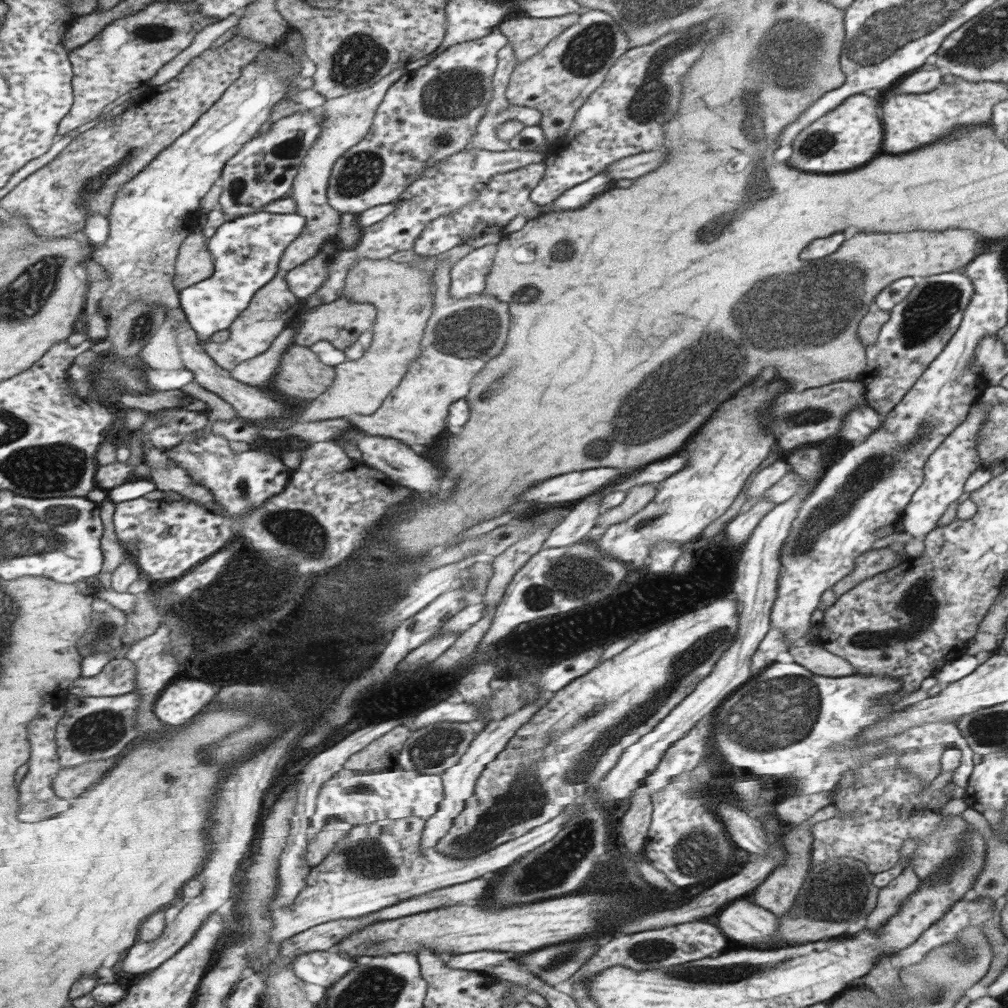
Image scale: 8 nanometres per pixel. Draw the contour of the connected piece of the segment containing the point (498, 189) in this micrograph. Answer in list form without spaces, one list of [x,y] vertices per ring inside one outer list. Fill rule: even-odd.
[[[531,164],[531,166],[519,168],[509,174],[493,176],[485,186],[481,186],[475,192],[477,200],[473,200],[471,206],[467,206],[459,212],[453,212],[451,216],[441,216],[439,220],[433,220],[423,230],[423,234],[415,240],[413,252],[421,258],[439,256],[455,246],[461,246],[473,234],[489,234],[489,232],[497,232],[497,230],[501,232],[501,228],[507,226],[519,214],[525,214],[525,220],[535,220],[539,216],[539,210],[537,210],[539,206],[529,202],[529,192],[541,182],[543,174],[545,174],[545,164]]]

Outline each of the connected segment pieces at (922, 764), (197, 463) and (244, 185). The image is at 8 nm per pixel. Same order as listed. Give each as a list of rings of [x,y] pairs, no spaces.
[[[931,744],[919,750],[907,750],[907,754],[899,756],[899,762],[921,780],[933,780],[941,772],[941,758],[949,744]]]
[[[211,434],[207,438],[191,436],[181,446],[167,450],[167,454],[169,454],[169,460],[181,464],[181,468],[185,468],[191,474],[191,478],[195,478],[197,482],[211,488],[215,492],[215,498],[231,514],[247,514],[247,512],[263,506],[269,498],[285,492],[285,488],[291,482],[291,474],[293,474],[291,468],[285,466],[283,460],[279,460],[273,454],[267,454],[263,450],[257,452],[257,450],[249,448],[249,452],[235,454],[229,446],[229,440],[223,436],[217,436],[217,434]]]
[[[321,108],[317,110],[297,110],[293,112],[291,116],[285,116],[281,120],[277,120],[271,128],[263,130],[257,138],[253,138],[233,160],[229,160],[229,164],[225,166],[225,172],[223,172],[223,178],[221,178],[221,186],[223,186],[223,196],[221,196],[221,210],[223,212],[229,212],[235,218],[241,218],[241,216],[249,216],[249,214],[257,214],[257,212],[263,212],[265,206],[273,204],[275,200],[283,200],[283,198],[289,198],[293,194],[293,184],[299,176],[299,170],[307,158],[307,152],[315,146],[315,142],[321,138],[323,134],[323,126],[327,122],[327,112]]]

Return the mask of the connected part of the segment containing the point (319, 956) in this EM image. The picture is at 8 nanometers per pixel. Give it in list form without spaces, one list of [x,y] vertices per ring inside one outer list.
[[[315,952],[315,954],[297,956],[297,960],[291,964],[291,968],[305,982],[319,984],[319,986],[331,990],[339,982],[337,978],[345,978],[355,968],[355,960],[339,958],[339,956],[327,954],[327,952]]]

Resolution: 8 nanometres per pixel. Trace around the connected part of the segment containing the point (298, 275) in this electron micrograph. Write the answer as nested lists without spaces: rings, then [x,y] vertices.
[[[327,240],[321,248],[321,252],[311,258],[307,264],[295,268],[293,272],[289,272],[287,280],[291,286],[291,292],[297,294],[301,300],[307,300],[311,296],[315,296],[321,286],[329,280],[331,272],[333,272],[333,264],[337,262],[337,256],[341,254],[343,248],[339,248],[339,240]]]

